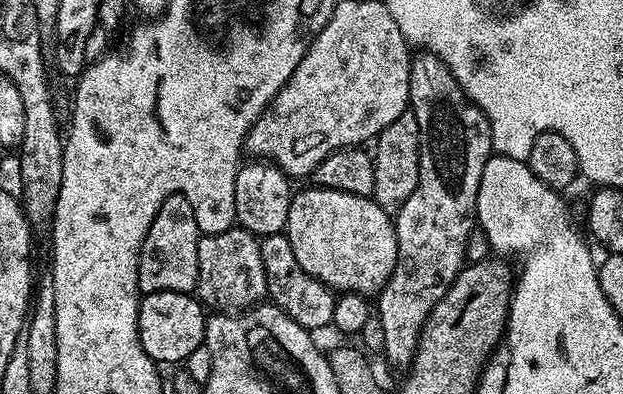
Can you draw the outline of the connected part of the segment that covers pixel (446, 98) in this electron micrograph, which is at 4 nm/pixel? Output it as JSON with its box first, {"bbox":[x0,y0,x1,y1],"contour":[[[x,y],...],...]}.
{"bbox":[378,52,494,368],"contour":[[[427,52],[413,53],[411,59],[408,101],[410,112],[418,120],[418,128],[422,131],[420,175],[414,188],[414,196],[410,196],[410,200],[406,200],[406,204],[402,204],[400,211],[394,215],[398,256],[390,280],[378,295],[378,317],[382,332],[386,332],[386,344],[382,354],[390,361],[397,362],[401,368],[411,363],[416,354],[420,330],[426,324],[430,312],[436,307],[438,300],[446,296],[446,292],[466,265],[464,253],[468,250],[468,237],[472,234],[472,226],[474,230],[477,225],[476,201],[478,184],[482,180],[482,168],[486,168],[489,158],[494,154],[488,117],[468,99],[461,79],[452,75],[448,63],[442,61],[440,55]]]}

